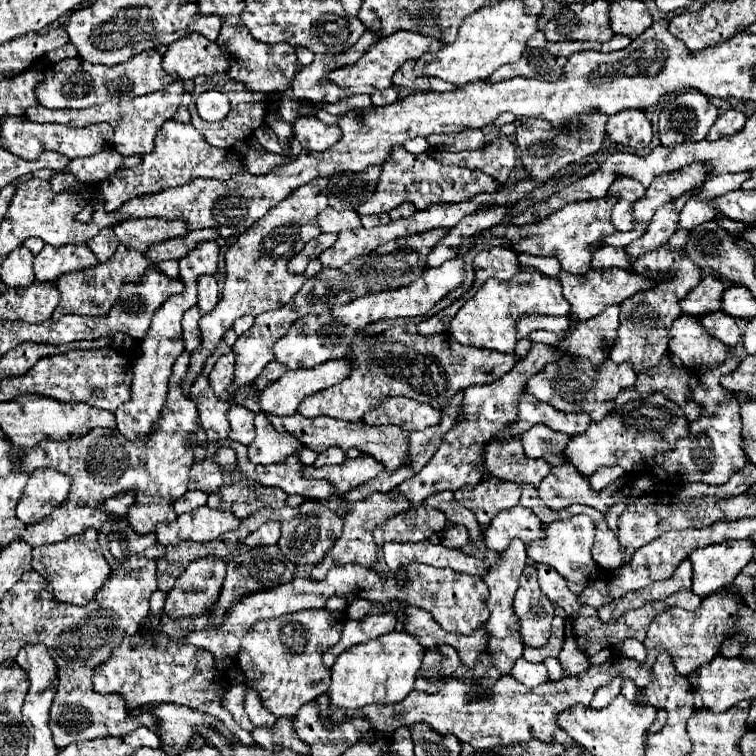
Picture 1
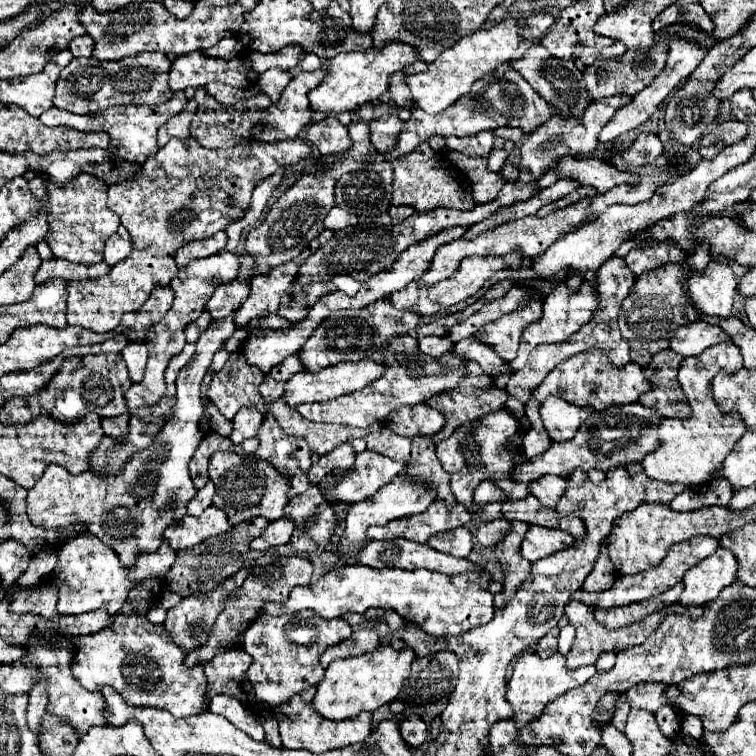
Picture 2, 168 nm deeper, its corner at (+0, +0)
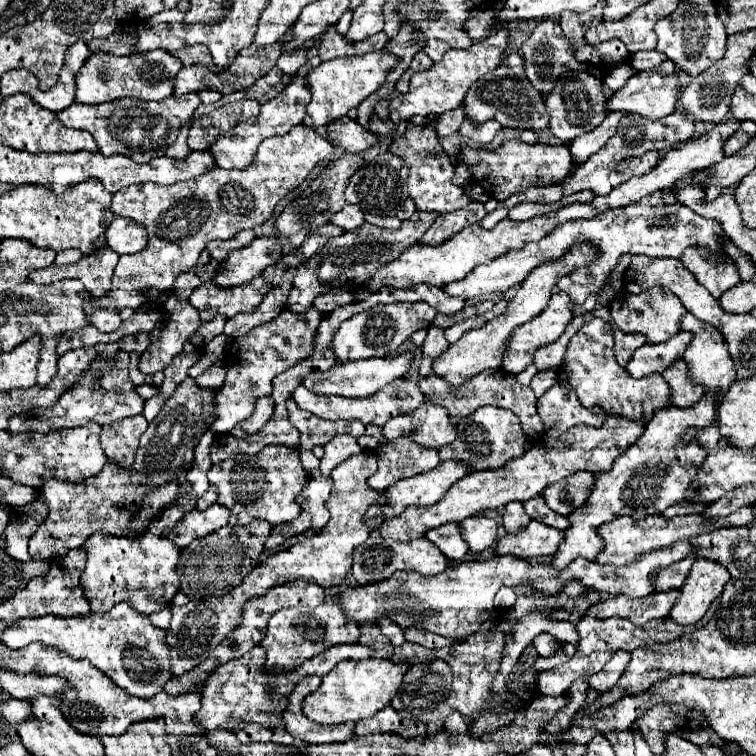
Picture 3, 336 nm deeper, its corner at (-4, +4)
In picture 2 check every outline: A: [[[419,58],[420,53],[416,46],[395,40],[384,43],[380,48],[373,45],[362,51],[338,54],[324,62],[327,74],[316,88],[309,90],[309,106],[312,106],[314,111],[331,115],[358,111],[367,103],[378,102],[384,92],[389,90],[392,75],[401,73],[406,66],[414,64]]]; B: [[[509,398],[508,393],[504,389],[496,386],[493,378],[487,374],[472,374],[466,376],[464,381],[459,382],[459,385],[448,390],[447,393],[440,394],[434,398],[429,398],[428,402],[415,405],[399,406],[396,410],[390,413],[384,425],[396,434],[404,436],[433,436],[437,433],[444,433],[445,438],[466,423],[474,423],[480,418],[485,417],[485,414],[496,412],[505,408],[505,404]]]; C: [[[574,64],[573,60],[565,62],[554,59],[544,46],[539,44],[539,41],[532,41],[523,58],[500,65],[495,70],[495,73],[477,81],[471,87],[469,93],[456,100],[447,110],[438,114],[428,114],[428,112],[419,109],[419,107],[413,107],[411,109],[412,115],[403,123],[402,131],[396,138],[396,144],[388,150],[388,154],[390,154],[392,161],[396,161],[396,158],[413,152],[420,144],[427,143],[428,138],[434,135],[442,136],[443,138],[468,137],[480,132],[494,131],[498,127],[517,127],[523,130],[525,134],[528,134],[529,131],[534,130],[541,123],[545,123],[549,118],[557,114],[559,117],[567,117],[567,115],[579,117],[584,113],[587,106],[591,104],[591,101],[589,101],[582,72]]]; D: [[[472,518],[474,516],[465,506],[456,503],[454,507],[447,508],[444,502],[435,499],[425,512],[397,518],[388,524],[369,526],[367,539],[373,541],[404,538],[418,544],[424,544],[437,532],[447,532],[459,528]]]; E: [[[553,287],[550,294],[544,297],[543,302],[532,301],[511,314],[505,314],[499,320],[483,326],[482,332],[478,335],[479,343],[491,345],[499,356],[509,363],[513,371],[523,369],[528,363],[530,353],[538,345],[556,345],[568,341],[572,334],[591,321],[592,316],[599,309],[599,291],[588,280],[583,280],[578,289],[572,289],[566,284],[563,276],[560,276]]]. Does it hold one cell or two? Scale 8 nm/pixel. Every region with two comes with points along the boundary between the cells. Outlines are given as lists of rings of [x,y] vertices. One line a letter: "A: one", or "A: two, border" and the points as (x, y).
A: one
B: two, border (425, 402), (427, 405), (437, 409), (444, 418), (442, 431)
C: two, border (509, 63), (545, 99), (557, 108), (558, 113)
D: one
E: two, border (542, 302), (541, 316), (521, 332), (516, 355), (508, 362)

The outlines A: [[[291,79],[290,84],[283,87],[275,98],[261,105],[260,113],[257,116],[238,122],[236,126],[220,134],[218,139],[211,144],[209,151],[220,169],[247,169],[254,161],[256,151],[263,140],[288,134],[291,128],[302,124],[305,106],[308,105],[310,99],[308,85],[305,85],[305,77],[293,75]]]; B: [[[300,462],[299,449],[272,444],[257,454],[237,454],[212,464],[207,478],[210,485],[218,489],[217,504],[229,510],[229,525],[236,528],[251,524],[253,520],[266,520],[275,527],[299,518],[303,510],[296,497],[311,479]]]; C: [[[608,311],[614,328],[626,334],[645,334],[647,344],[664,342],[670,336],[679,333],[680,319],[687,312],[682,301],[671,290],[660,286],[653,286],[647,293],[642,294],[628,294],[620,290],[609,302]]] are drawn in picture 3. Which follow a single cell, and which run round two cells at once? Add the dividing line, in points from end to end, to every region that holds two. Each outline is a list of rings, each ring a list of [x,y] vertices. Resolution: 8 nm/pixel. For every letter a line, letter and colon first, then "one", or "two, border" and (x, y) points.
A: one
B: one
C: one

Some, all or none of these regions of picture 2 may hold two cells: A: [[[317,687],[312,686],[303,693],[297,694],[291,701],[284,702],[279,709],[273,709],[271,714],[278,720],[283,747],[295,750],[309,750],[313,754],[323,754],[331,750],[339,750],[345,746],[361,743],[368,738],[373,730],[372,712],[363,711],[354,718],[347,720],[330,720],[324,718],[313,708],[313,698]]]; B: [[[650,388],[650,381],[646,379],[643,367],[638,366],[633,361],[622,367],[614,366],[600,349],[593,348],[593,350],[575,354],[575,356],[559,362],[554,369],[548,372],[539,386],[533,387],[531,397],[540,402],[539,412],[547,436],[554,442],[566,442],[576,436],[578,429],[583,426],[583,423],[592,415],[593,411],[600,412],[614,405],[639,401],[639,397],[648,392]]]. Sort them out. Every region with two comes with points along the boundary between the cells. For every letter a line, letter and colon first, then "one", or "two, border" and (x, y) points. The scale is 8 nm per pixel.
A: one
B: two, border (540, 403), (546, 397), (557, 396), (576, 405), (588, 407), (592, 411)

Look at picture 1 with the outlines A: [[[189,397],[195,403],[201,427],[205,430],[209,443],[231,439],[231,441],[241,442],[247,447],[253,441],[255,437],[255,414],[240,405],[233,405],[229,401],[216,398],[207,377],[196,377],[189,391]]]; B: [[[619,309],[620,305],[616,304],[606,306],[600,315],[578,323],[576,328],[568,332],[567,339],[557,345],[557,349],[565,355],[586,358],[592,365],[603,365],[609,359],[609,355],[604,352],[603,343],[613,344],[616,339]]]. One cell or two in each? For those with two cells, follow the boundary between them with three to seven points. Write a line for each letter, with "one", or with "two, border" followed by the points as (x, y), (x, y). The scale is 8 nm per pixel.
A: two, border (232, 404), (226, 413), (230, 427), (228, 430), (229, 438)
B: one

